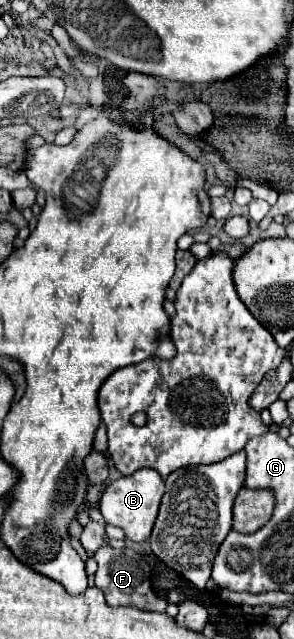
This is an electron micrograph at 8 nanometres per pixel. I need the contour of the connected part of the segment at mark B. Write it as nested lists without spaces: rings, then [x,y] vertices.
[[[139,469],[129,477],[121,477],[121,479],[113,481],[105,489],[105,493],[99,501],[99,511],[103,513],[103,517],[109,525],[121,527],[125,531],[127,539],[145,541],[151,535],[153,523],[155,523],[155,517],[157,517],[157,509],[159,509],[159,503],[161,503],[163,497],[163,489],[165,489],[163,479],[157,471]]]

